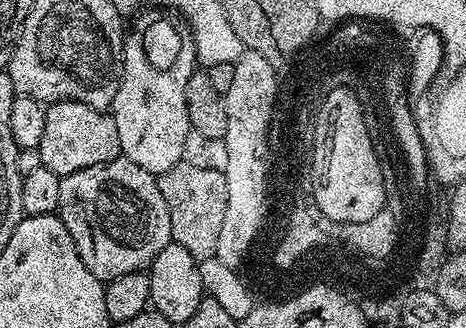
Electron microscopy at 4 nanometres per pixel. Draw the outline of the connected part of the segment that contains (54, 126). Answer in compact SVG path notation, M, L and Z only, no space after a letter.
M62 100L47 103L44 115L46 124L43 125L42 144L39 149L40 165L50 168L50 172L65 178L74 172L82 172L82 168L94 168L121 157L118 124L114 124L111 113L95 110L90 108L90 104L82 104L78 100Z

